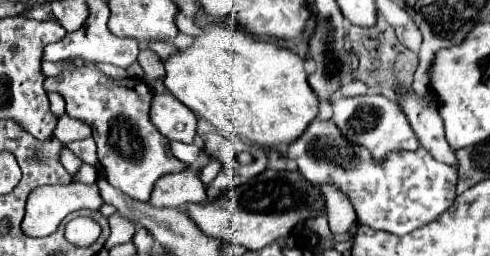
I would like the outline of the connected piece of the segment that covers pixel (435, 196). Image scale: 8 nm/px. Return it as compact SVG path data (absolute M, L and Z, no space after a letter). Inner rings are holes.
M315 118L297 140L287 144L285 156L293 158L297 162L299 174L307 182L311 182L313 186L333 184L335 188L339 188L349 198L349 202L353 204L353 208L355 208L355 212L359 216L359 224L367 224L367 226L371 226L375 230L393 232L397 236L405 236L409 232L413 232L415 228L433 222L457 198L457 180L459 180L457 166L449 166L445 162L435 160L431 156L431 152L427 152L425 148L419 148L415 152L397 150L397 152L387 154L383 160L375 160L375 158L371 158L371 152L365 146L349 142L343 136L343 132L335 126L335 122L325 120L325 118Z

